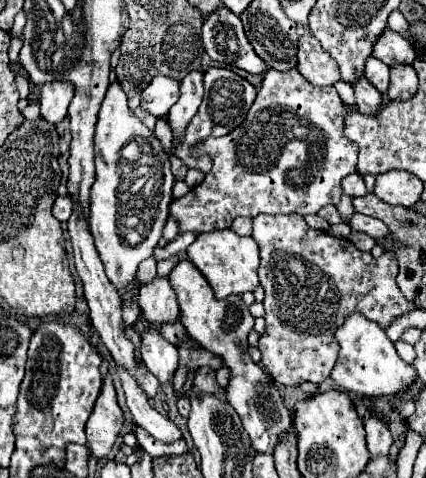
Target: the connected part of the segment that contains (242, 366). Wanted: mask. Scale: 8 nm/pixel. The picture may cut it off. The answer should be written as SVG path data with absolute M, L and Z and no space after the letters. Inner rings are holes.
M181 259L173 271L169 273L171 287L177 293L181 317L179 321L187 329L187 333L201 343L207 351L223 357L225 365L231 369L231 381L227 387L227 403L239 413L245 431L251 437L251 445L257 453L273 453L279 433L289 429L289 409L281 401L279 391L273 385L273 377L247 355L247 335L253 329L253 317L249 309L243 309L243 301L239 295L229 295L223 301L213 297L209 283L201 277L197 267L189 263L189 259Z

